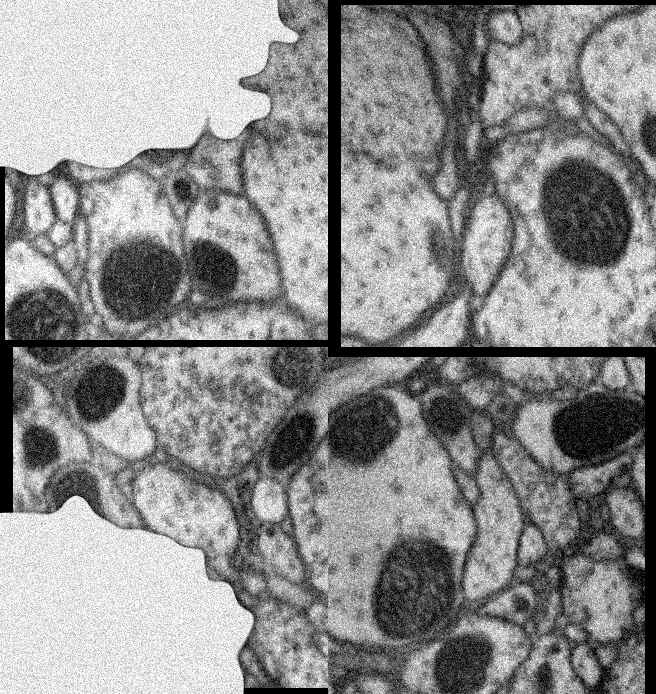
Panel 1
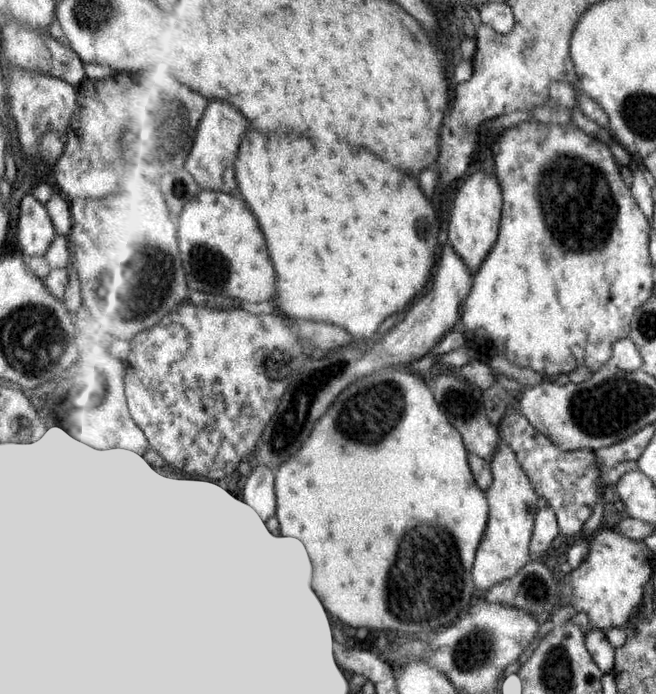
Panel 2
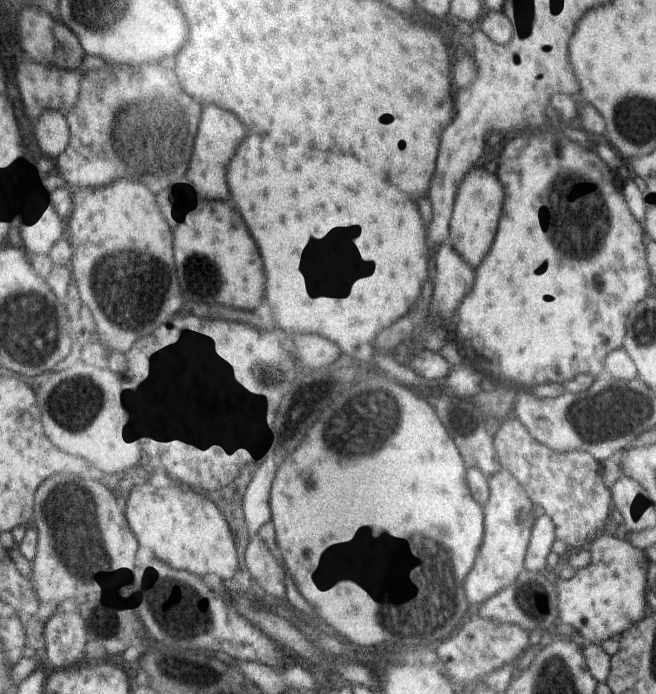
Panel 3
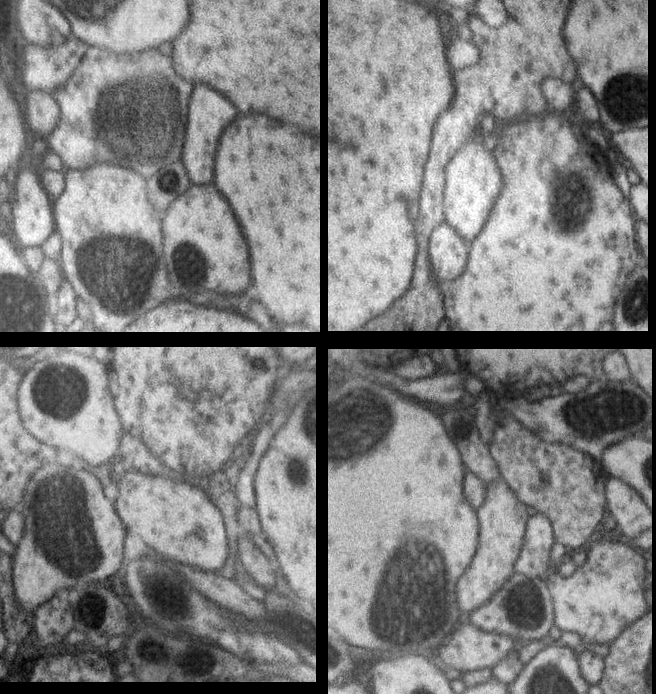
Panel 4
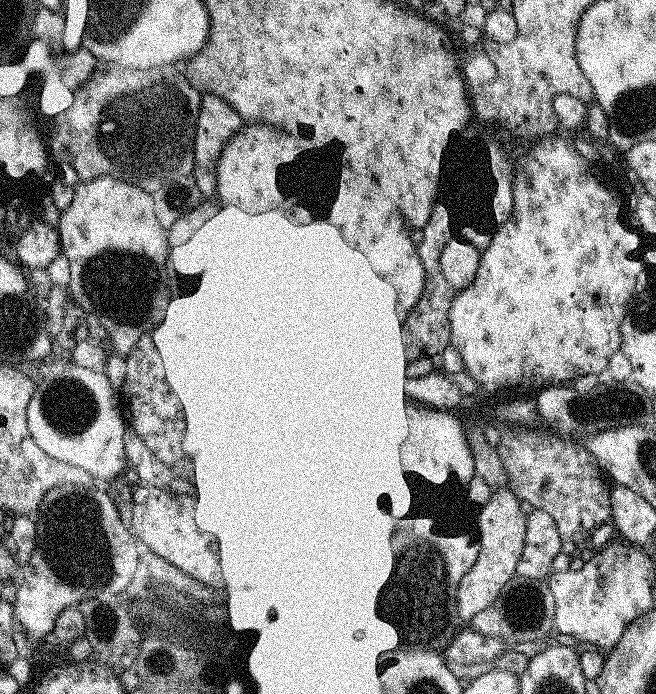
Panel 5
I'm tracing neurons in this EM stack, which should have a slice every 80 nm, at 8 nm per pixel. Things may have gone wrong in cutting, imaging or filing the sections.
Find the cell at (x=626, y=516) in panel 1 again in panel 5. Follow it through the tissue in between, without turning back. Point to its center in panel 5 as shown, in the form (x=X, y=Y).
(x=637, y=519)

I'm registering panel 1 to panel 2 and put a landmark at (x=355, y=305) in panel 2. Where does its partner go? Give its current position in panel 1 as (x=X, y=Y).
(x=365, y=318)

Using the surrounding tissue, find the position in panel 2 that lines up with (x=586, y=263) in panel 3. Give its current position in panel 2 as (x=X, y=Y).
(x=589, y=254)

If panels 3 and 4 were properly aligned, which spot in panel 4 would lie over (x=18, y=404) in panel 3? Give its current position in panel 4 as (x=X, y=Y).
(x=5, y=391)

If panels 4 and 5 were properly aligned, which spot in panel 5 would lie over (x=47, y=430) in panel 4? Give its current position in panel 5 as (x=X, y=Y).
(x=60, y=443)

